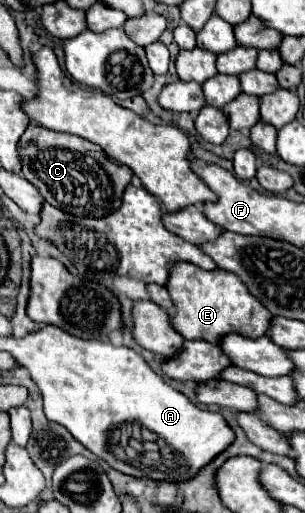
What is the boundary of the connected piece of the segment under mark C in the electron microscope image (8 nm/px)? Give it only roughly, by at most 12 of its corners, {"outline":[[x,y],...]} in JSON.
{"outline":[[30,125],[22,175],[56,209],[108,217],[132,169]]}

